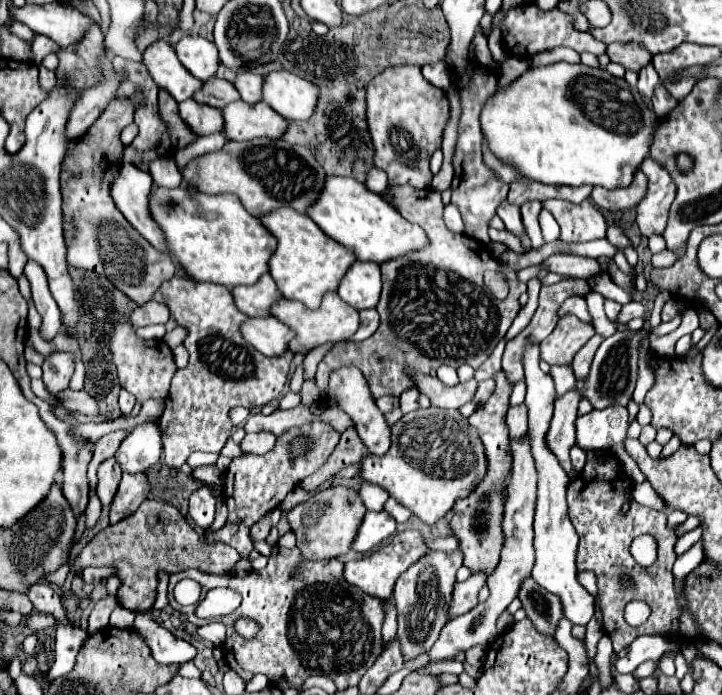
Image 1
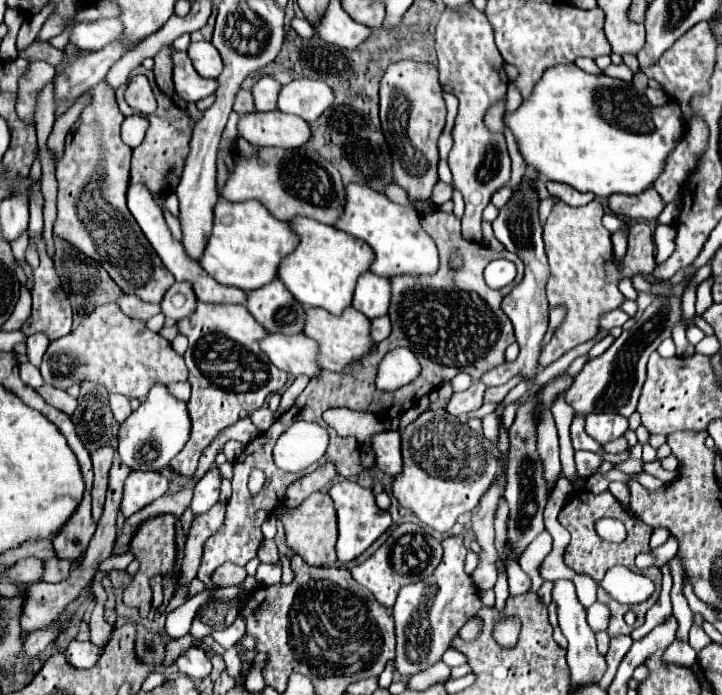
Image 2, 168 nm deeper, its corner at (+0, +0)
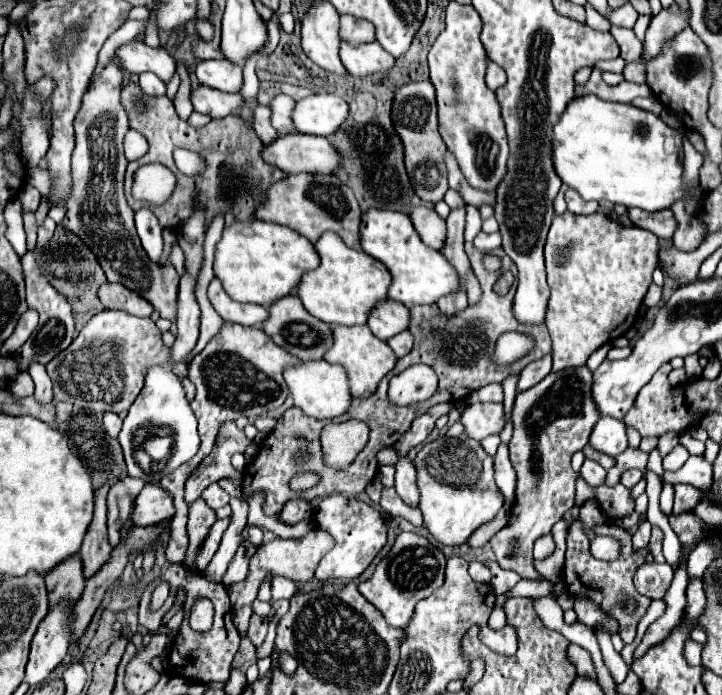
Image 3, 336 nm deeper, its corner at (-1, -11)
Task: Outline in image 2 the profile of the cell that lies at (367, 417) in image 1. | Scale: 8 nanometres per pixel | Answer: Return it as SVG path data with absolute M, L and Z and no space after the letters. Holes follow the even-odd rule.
M374 433L372 435L372 451L376 455L376 467L388 475L398 475L402 471L400 457L400 433Z

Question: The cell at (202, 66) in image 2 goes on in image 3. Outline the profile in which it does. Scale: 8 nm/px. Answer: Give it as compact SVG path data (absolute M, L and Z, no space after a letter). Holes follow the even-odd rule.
M201 60L197 64L197 78L203 86L221 92L239 92L243 86L243 68L229 64L229 60Z

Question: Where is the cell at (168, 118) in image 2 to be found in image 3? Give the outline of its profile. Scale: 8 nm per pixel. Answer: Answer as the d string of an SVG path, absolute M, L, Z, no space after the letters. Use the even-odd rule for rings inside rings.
M167 96L145 98L143 102L147 106L145 112L137 112L135 108L129 110L131 128L141 132L149 142L149 152L139 160L129 162L126 169L125 188L127 186L129 188L125 190L125 197L129 206L135 212L141 208L141 204L133 200L131 192L133 176L137 168L143 164L159 162L159 164L167 166L169 170L173 170L173 174L177 176L177 188L173 192L173 198L169 202L165 202L163 206L151 206L151 212L157 216L161 228L171 228L177 232L177 228L181 228L189 220L195 206L199 206L205 212L207 226L211 224L211 220L217 214L225 214L227 210L233 212L235 220L243 220L243 222L255 220L253 212L257 210L257 204L261 204L261 200L265 200L265 188L269 188L269 184L273 184L273 178L279 180L283 176L277 174L279 170L275 170L275 166L269 166L261 158L263 142L253 132L253 128L241 116L227 116L223 120L211 120L205 128L193 128L177 116L175 106ZM175 148L187 148L187 150L199 152L207 160L205 174L201 174L199 178L183 176L173 162Z

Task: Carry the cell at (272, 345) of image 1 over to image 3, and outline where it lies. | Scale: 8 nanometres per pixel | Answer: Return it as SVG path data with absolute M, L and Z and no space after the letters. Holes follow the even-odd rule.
M319 360L319 362L303 362L299 366L291 366L283 374L293 396L293 404L299 406L307 416L317 420L333 420L349 410L353 396L349 392L349 380L345 368Z

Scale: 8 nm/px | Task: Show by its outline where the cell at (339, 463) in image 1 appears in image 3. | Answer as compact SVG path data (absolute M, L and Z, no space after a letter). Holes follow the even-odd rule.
M291 500L289 504L285 504L285 508L281 510L279 518L285 522L285 524L297 524L305 518L311 518L313 514L313 508L309 502L305 500Z

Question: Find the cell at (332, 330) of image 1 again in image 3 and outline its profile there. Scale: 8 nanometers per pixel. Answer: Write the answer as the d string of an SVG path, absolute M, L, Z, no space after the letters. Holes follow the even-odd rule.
M335 326L333 340L335 342L325 354L325 360L333 364L341 364L347 370L351 394L355 398L369 398L377 390L377 384L383 380L383 376L389 374L397 364L397 356L389 348L389 344L383 340L377 340L367 326Z

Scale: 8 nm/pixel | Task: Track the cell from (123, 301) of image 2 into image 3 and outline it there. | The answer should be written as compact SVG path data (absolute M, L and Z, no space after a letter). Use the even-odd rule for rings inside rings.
M105 282L99 288L97 296L99 296L101 304L109 310L125 310L125 312L139 316L139 318L147 318L153 312L153 306L147 300L141 300L141 296L137 296L135 292L121 288L121 284Z

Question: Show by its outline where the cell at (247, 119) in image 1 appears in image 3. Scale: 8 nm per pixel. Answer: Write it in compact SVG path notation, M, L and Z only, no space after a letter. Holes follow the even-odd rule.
M283 134L265 146L263 160L281 168L285 174L317 172L335 174L341 166L341 154L327 138L309 134Z

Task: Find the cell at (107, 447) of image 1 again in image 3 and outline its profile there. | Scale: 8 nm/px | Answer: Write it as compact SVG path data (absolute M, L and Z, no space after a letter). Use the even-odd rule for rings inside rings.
M107 484L105 488L99 488L95 492L95 516L79 552L85 580L91 578L103 564L107 564L113 552L113 546L107 540L107 506L105 506L107 492L109 492Z

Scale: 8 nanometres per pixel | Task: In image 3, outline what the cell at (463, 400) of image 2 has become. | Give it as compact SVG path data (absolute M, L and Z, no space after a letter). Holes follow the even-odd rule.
M471 404L461 416L465 432L473 440L483 440L491 434L501 434L505 428L503 404Z

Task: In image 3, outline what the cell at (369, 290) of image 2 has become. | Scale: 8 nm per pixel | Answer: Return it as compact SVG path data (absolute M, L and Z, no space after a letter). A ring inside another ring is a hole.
M387 300L387 302L381 302L371 314L369 314L369 322L367 326L371 328L371 332L387 342L389 338L397 336L399 332L407 330L409 328L409 308L403 306L403 304L397 304L393 300Z

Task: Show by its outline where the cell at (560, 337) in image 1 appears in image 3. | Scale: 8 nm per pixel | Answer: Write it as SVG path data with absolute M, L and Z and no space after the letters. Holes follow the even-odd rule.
M565 212L565 220L553 220L545 244L547 282L551 288L545 324L553 340L553 372L569 366L583 366L599 346L633 328L639 306L653 282L651 274L657 268L657 248L655 234L637 226L623 226L617 218L605 212L589 216Z

